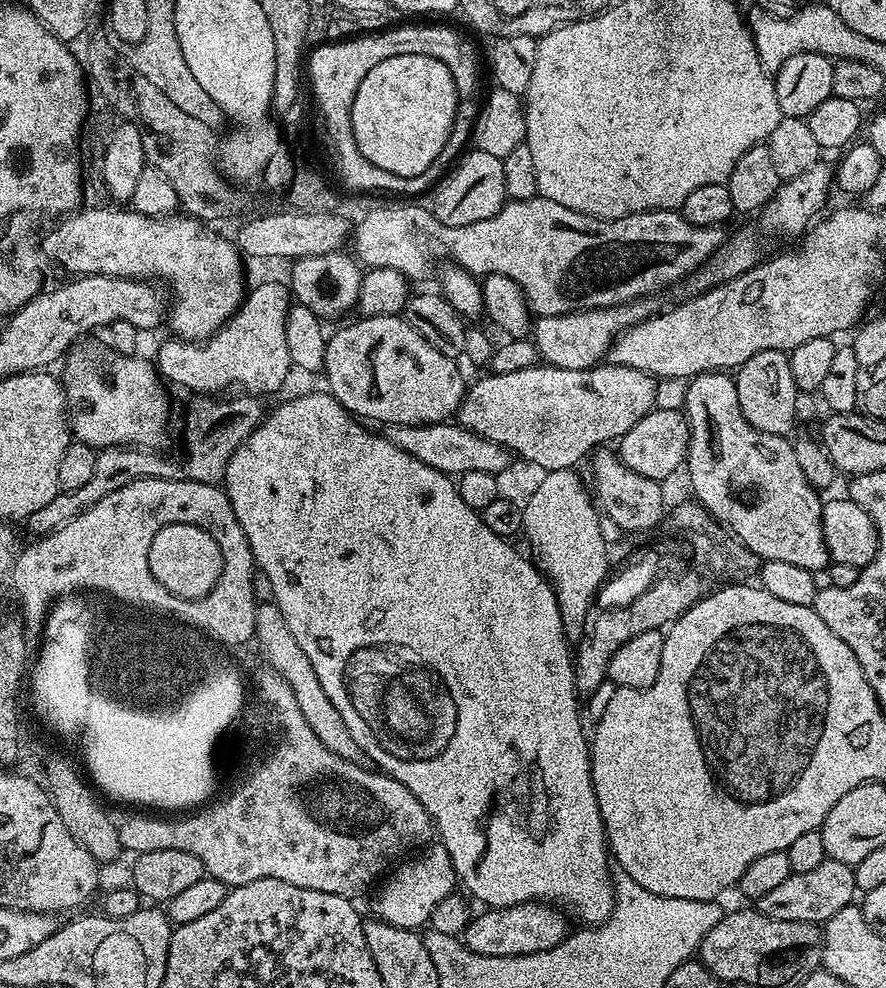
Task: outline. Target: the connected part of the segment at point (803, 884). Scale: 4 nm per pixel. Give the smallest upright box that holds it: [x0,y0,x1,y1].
[758,858,857,925]

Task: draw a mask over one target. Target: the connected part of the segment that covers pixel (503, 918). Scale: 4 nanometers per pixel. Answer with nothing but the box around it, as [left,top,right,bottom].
[462,902,570,958]

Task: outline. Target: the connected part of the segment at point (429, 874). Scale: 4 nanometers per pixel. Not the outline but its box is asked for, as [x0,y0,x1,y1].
[373,842,458,929]

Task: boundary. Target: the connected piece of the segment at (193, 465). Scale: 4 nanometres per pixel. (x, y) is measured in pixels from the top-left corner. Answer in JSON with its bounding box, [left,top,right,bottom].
[183,394,266,485]

